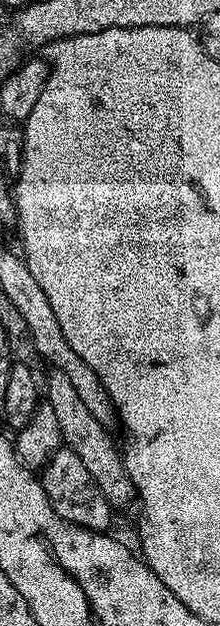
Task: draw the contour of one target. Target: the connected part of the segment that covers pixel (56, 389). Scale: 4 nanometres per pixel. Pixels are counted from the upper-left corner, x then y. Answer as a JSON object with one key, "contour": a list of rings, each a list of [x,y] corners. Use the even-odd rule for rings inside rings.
{"contour":[[[50,369],[48,373],[49,394],[47,394],[47,401],[51,404],[51,408],[55,408],[62,443],[68,450],[75,452],[75,456],[79,456],[79,460],[83,460],[87,472],[91,472],[91,476],[95,476],[95,484],[99,484],[103,496],[110,506],[120,508],[120,506],[127,505],[129,501],[132,503],[135,491],[127,476],[122,451],[119,449],[118,443],[116,446],[112,436],[109,435],[112,434],[110,427],[99,424],[99,420],[95,420],[95,416],[91,416],[90,410],[83,405],[79,392],[75,392],[71,380],[67,380],[67,376],[63,376],[63,372]]]}

